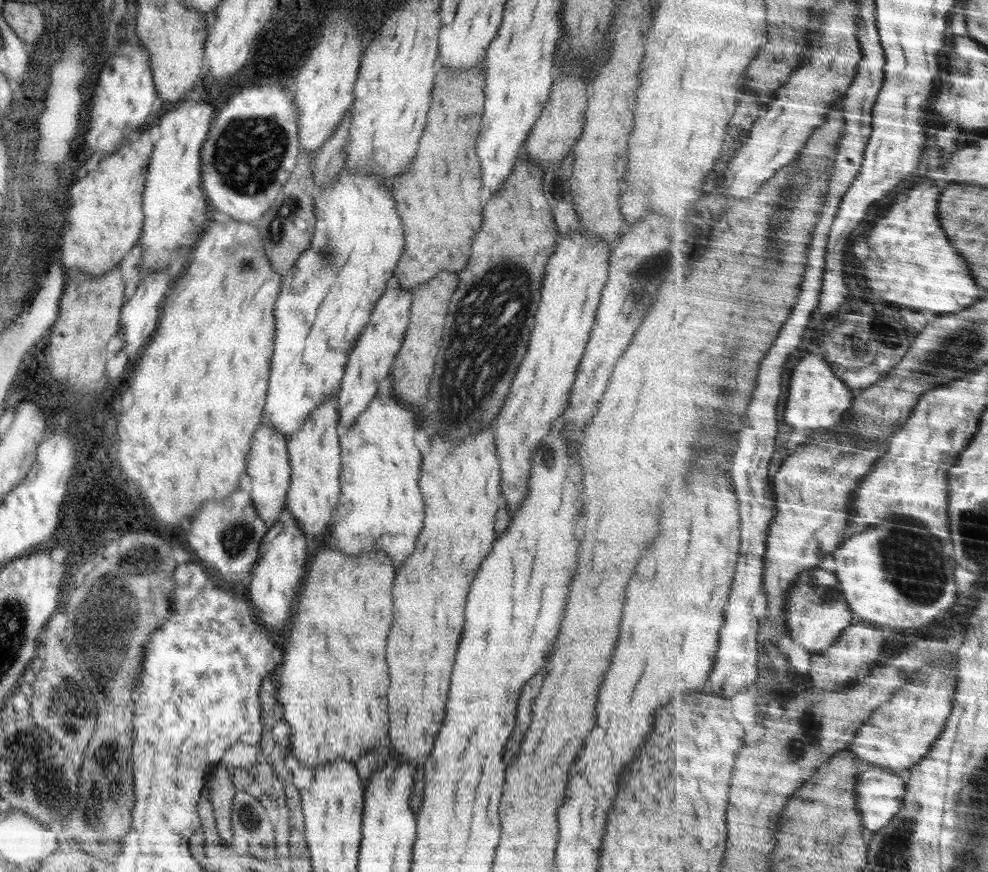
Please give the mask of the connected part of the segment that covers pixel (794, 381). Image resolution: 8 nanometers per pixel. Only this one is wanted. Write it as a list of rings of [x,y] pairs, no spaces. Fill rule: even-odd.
[[[809,353],[793,368],[784,413],[785,422],[796,434],[807,435],[820,429],[832,429],[844,420],[846,412],[852,408],[856,392],[834,372],[824,354]],[[796,428],[800,428],[800,432]]]

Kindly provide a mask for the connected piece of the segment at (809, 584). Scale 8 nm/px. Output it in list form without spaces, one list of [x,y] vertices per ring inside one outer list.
[[[821,567],[806,570],[797,578],[797,585],[789,590],[788,625],[791,640],[804,646],[812,656],[834,646],[841,634],[854,622],[854,611],[849,605],[840,579],[835,572]]]

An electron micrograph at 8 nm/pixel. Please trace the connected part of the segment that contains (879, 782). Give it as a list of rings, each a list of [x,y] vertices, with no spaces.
[[[869,767],[860,773],[858,804],[868,832],[886,828],[901,811],[907,795],[908,779],[888,768]]]

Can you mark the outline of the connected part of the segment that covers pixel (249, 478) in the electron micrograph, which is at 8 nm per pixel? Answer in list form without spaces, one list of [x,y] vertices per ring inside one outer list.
[[[265,422],[253,432],[251,449],[247,454],[246,470],[239,484],[250,495],[256,512],[269,529],[279,517],[282,509],[286,509],[286,495],[290,486],[291,466],[287,453],[287,441],[281,432]]]

